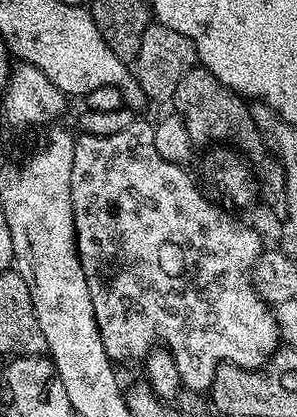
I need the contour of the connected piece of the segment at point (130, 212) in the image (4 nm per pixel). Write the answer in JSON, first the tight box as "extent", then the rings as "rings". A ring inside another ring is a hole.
{"extent":[71,120,281,391],"rings":[[[132,120],[129,127],[125,127],[125,131],[117,131],[117,135],[89,135],[88,133],[80,132],[75,138],[75,146],[73,147],[73,171],[71,172],[71,198],[73,199],[73,219],[75,220],[75,246],[79,252],[81,259],[81,267],[85,271],[85,279],[89,283],[89,299],[93,299],[93,307],[95,308],[95,318],[97,319],[97,327],[101,335],[101,343],[105,343],[105,351],[111,356],[112,362],[120,363],[119,361],[135,361],[148,356],[154,346],[158,346],[160,341],[164,346],[168,346],[175,356],[177,371],[180,372],[182,388],[187,389],[204,389],[204,391],[212,388],[211,380],[215,374],[215,369],[218,365],[230,363],[242,369],[262,369],[263,364],[271,358],[276,349],[280,348],[281,336],[279,333],[279,324],[275,321],[275,314],[272,306],[261,299],[261,295],[255,290],[252,281],[253,266],[257,263],[259,257],[264,256],[263,241],[259,238],[259,233],[255,229],[250,229],[247,225],[242,225],[235,217],[230,217],[225,210],[219,205],[214,205],[201,190],[195,186],[195,181],[182,169],[179,165],[174,165],[169,158],[163,157],[163,153],[159,150],[159,145],[155,142],[155,129],[147,121]]]}

